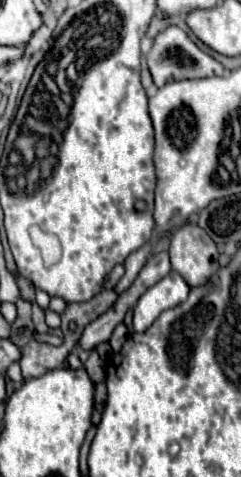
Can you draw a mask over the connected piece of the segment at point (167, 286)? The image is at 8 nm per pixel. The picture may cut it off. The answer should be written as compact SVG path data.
M170 271L164 279L160 279L140 297L138 305L134 307L134 329L136 331L148 329L162 311L186 301L188 291L190 287L182 279L182 275Z

